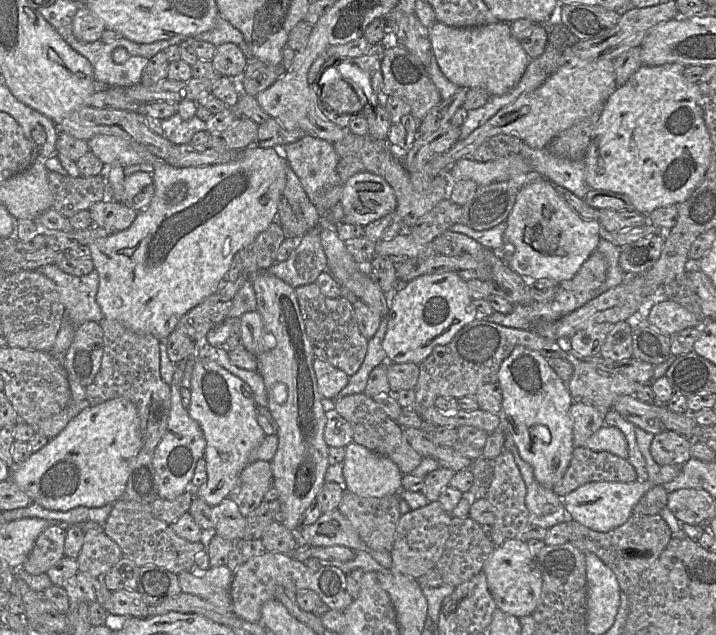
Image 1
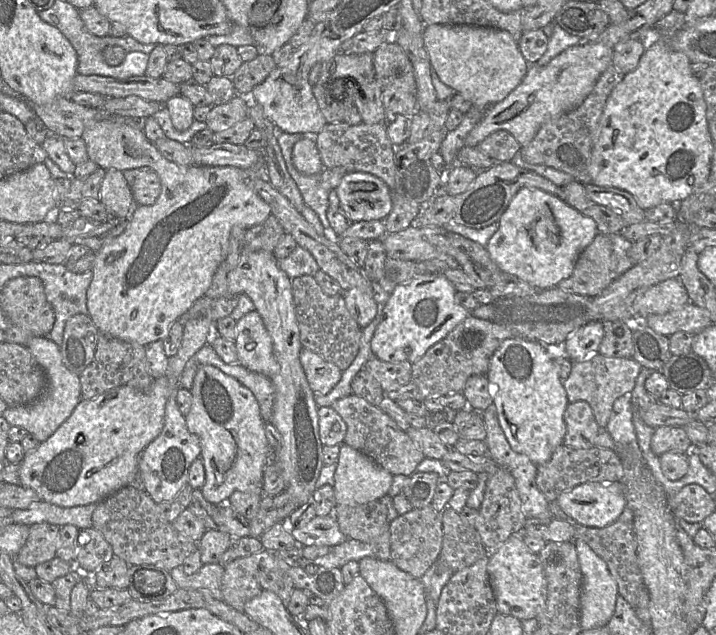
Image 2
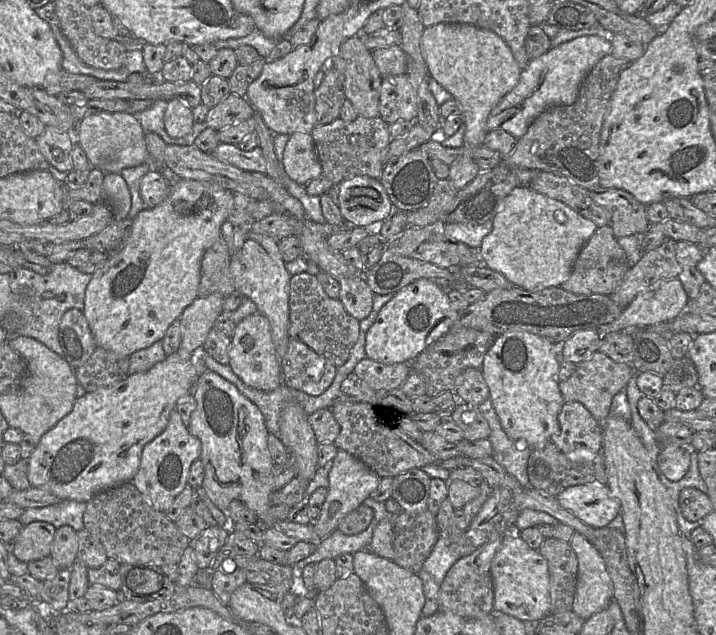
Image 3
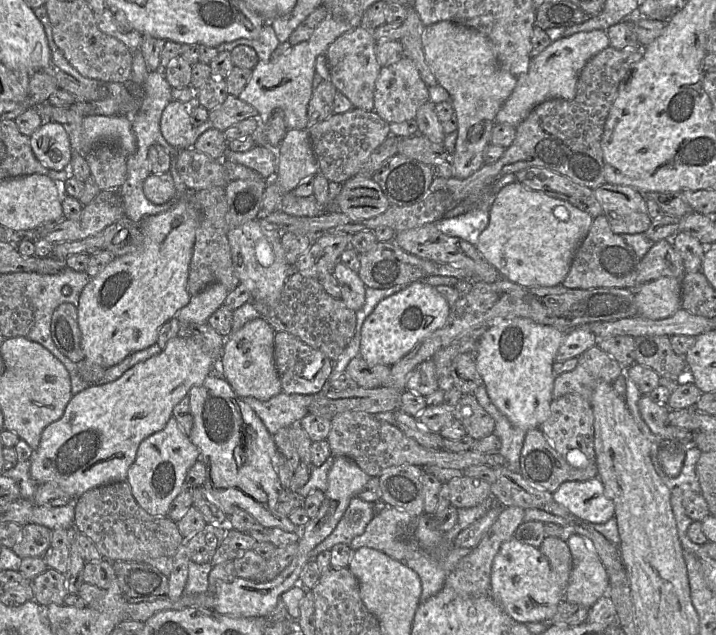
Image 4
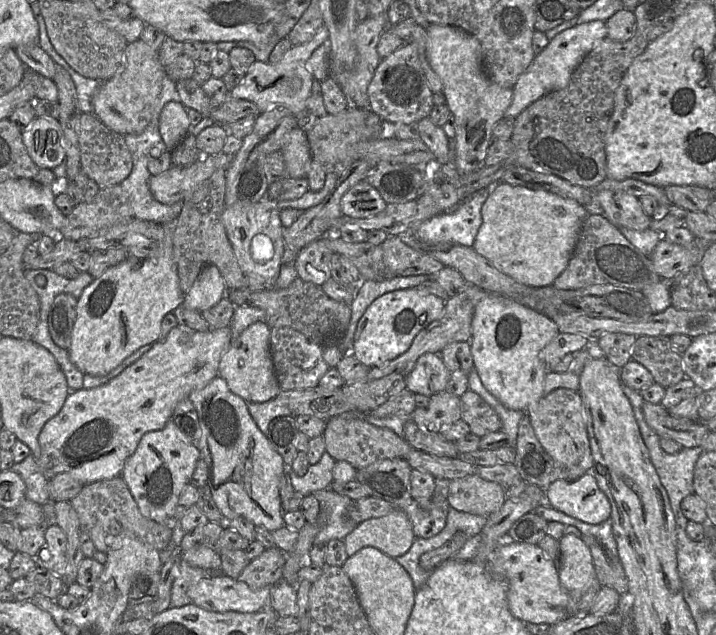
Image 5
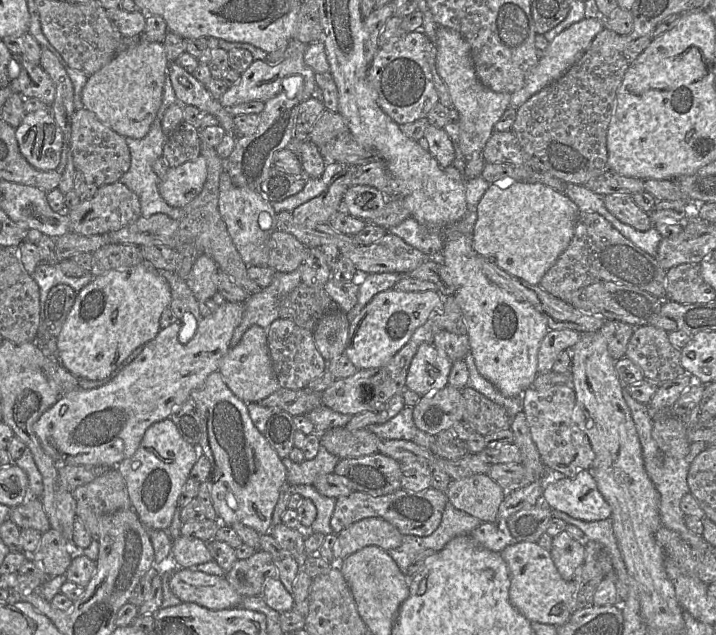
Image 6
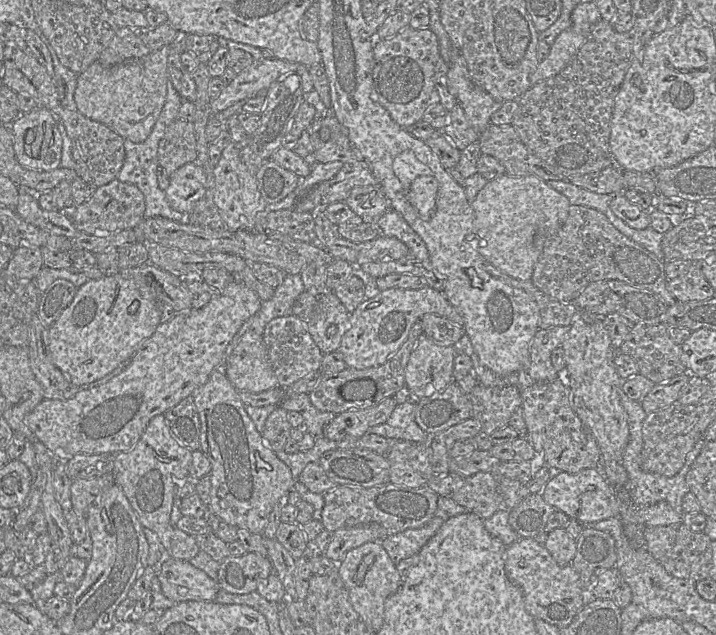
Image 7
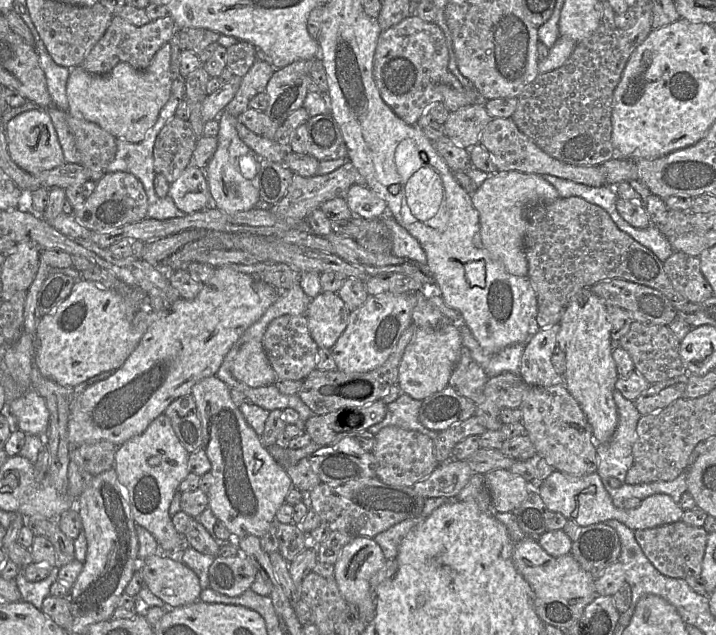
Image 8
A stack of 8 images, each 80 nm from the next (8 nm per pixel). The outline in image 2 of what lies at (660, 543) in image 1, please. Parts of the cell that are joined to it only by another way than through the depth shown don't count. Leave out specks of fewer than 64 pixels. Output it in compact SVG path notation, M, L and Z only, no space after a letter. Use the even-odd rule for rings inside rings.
M616 521L604 528L587 527L574 523L574 539L580 539L607 564L610 574L617 583L618 594L622 596L634 609L640 596L640 587L645 585L637 560L637 540L633 528L633 521Z

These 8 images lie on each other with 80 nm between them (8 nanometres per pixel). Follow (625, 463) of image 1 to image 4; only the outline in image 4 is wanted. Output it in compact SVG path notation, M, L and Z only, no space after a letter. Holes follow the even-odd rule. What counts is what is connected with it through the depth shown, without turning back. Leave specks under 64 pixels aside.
M539 428L525 432L523 447L520 456L521 476L532 486L554 493L559 486L567 481L585 481L598 477L596 463L585 468L576 468L569 465L565 459L547 442Z

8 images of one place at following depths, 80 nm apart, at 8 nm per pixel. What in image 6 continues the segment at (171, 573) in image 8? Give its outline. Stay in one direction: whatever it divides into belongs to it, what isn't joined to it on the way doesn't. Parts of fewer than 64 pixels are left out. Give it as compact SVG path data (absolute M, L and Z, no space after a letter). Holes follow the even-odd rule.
M177 568L169 577L169 587L182 602L196 603L211 610L237 607L243 598L225 576L210 575L193 568Z

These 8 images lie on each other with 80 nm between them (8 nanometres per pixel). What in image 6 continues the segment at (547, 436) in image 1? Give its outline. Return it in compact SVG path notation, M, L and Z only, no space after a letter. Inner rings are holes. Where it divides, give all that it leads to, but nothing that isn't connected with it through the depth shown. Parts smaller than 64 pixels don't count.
M446 231L441 255L443 265L456 278L454 297L462 311L478 372L506 397L514 397L531 387L537 372L541 341L550 330L546 319L528 302L493 284L480 267L480 257L472 247L471 235Z

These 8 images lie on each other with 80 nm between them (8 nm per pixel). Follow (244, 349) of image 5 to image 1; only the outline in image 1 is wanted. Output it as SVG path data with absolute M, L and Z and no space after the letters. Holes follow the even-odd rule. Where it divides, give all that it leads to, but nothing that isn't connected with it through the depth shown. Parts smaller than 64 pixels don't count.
M257 311L246 312L239 319L241 342L248 352L258 356L274 346L274 338L266 332Z

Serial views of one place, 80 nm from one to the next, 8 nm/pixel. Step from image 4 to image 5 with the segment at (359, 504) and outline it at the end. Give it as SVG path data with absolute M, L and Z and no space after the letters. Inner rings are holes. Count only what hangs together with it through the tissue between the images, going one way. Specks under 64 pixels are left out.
M330 488L314 491L312 495L320 504L316 523L321 526L313 544L326 545L332 539L344 540L358 525L348 517L349 506L353 500Z

